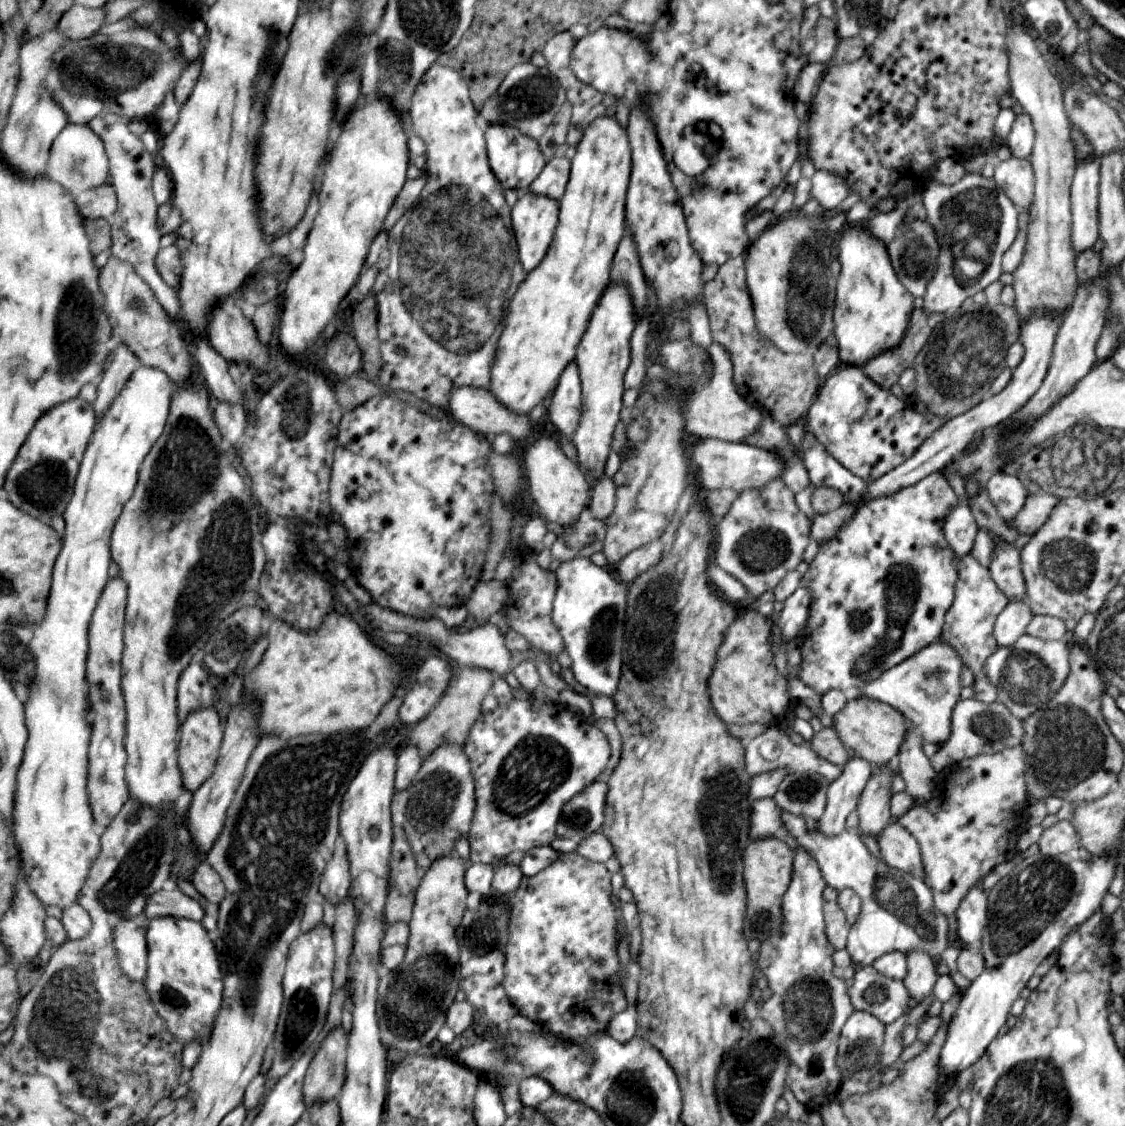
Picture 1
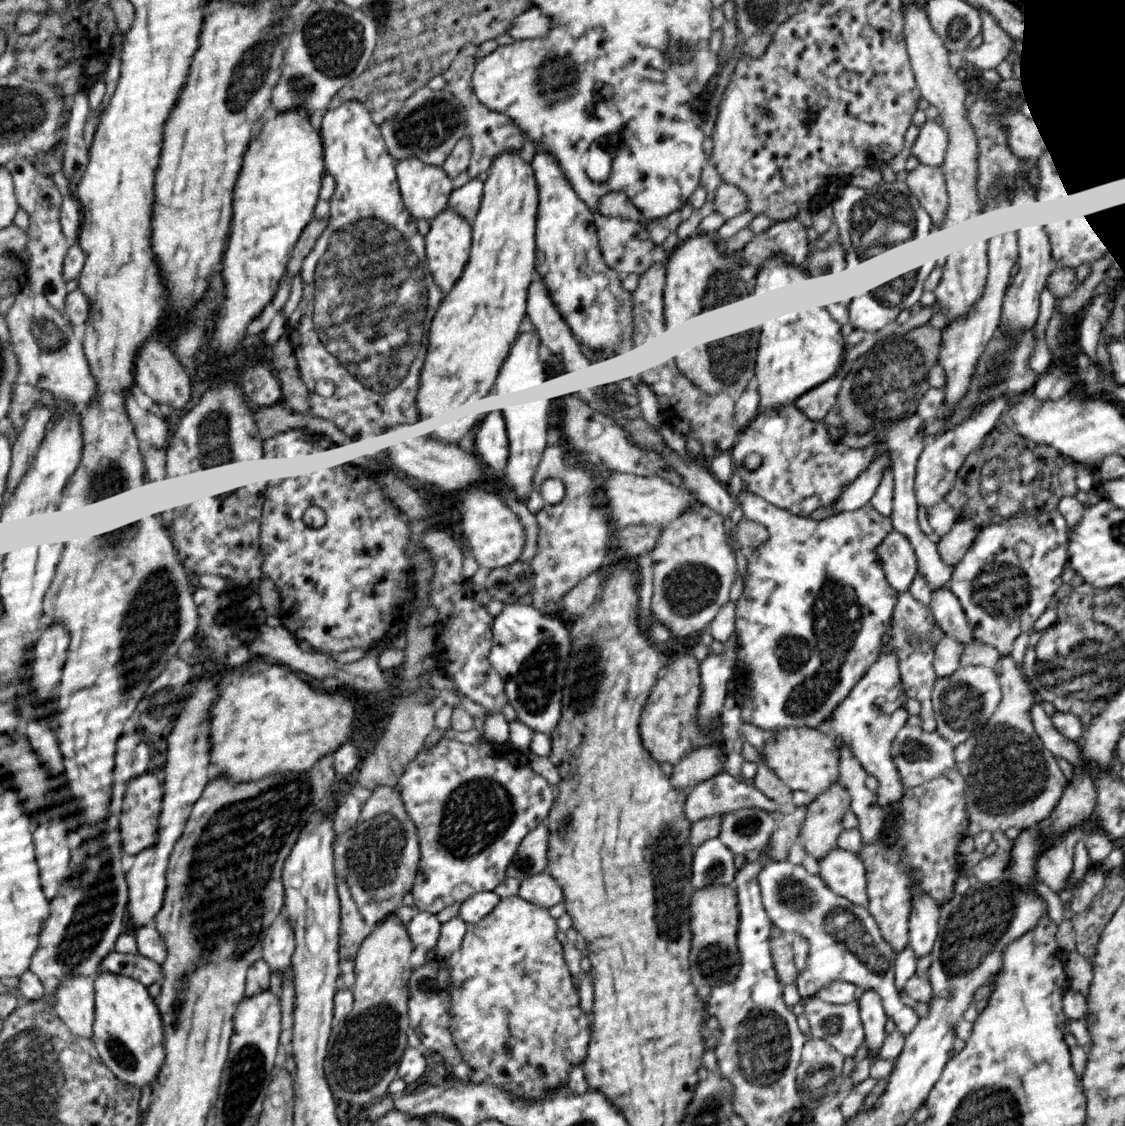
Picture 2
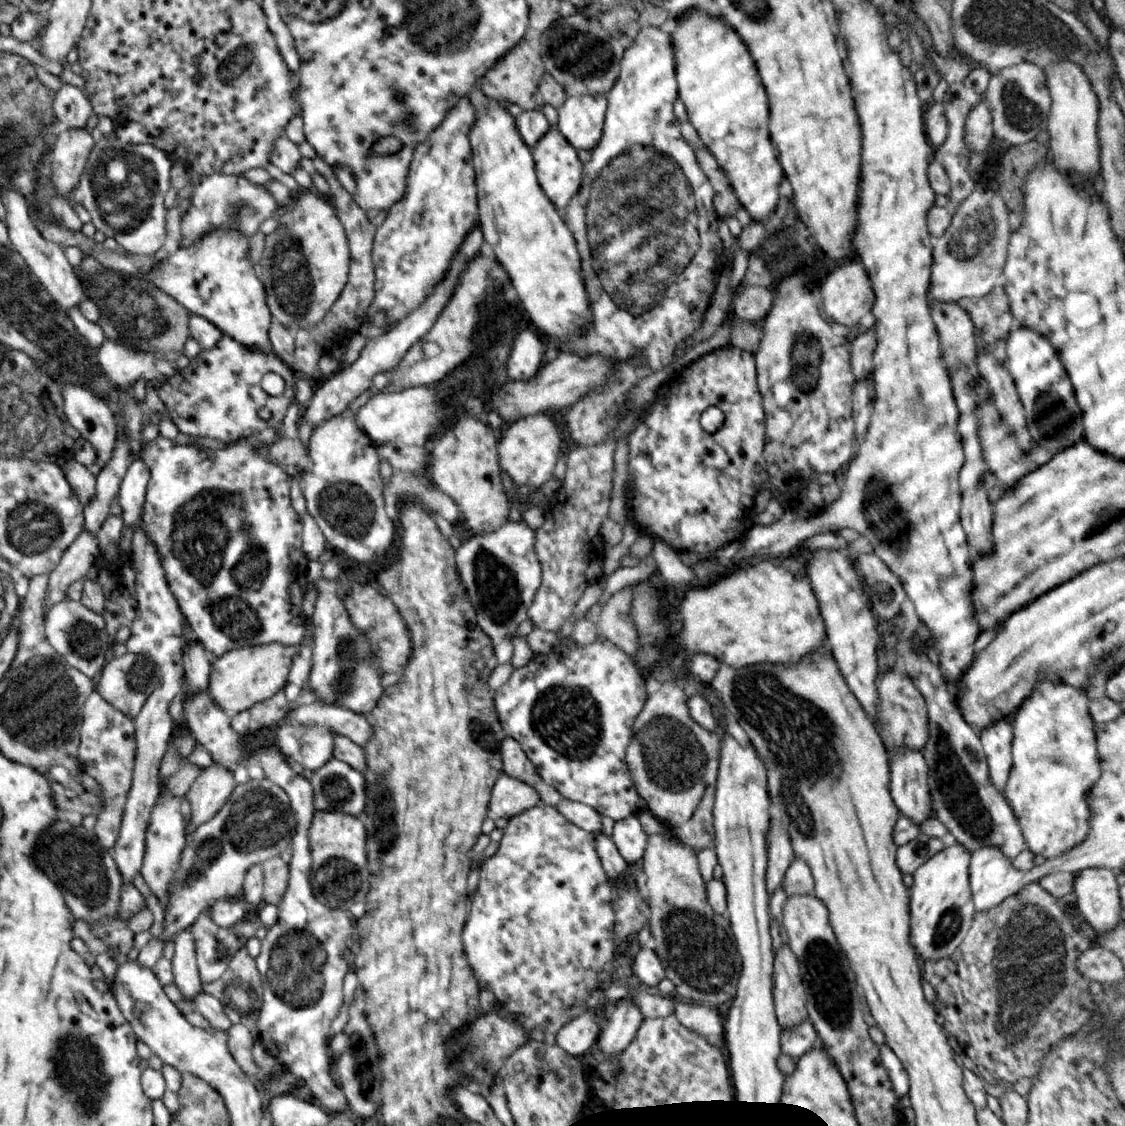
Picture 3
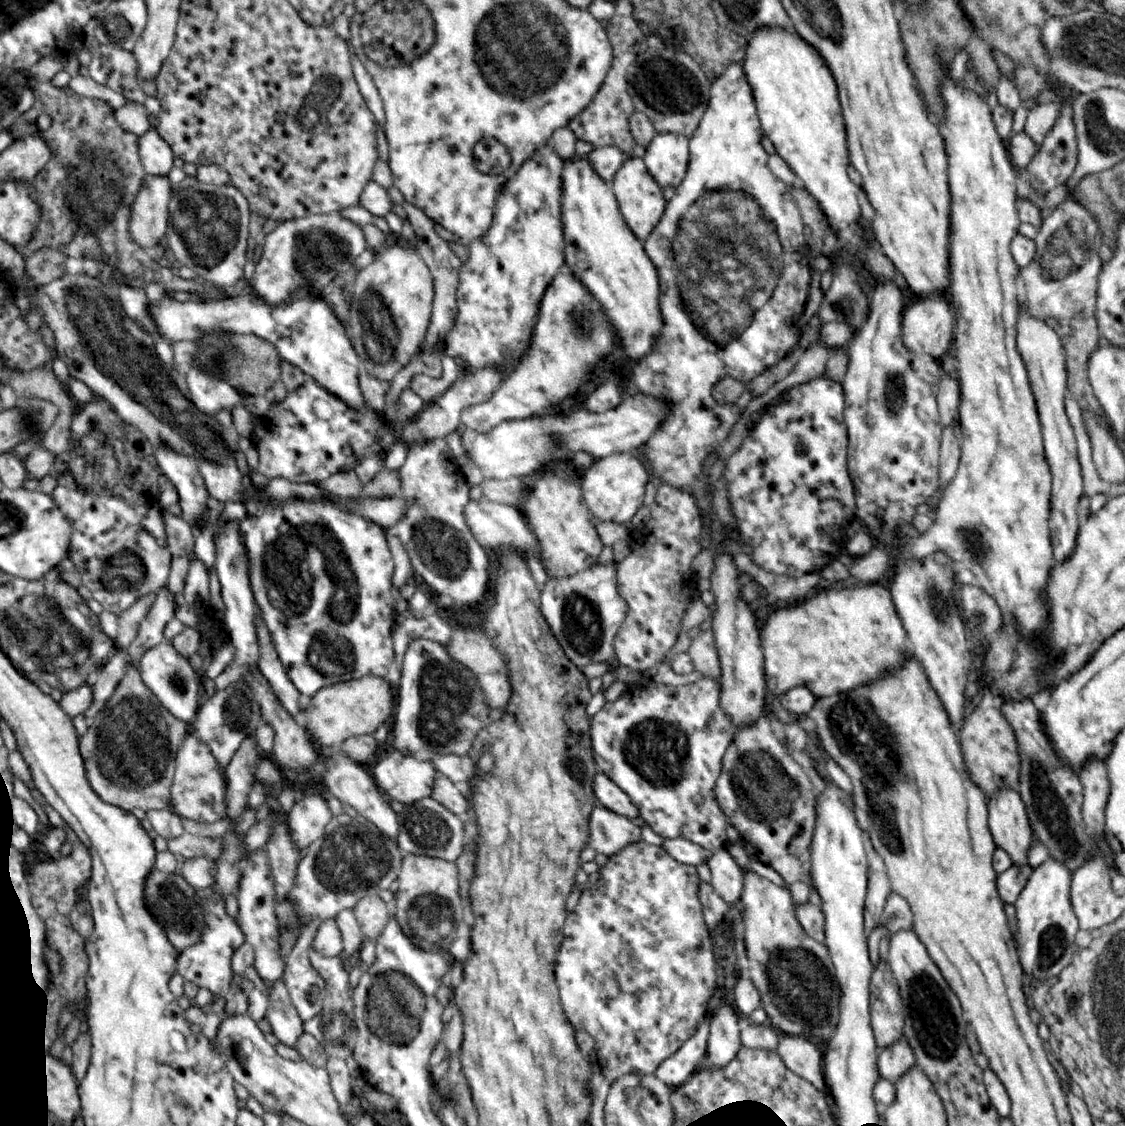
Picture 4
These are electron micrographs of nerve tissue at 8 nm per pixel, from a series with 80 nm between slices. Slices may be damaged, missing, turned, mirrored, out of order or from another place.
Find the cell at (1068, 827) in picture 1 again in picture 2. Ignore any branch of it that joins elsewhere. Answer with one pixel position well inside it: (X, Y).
(992, 868)

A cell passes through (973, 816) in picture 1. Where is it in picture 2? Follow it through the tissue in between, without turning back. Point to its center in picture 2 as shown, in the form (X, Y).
(933, 820)

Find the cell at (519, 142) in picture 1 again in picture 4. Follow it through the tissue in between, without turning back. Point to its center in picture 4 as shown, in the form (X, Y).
(667, 160)

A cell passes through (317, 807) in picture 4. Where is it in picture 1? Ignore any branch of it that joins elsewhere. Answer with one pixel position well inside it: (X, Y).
(898, 849)

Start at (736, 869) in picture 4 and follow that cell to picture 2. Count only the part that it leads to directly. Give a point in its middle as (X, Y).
(423, 930)

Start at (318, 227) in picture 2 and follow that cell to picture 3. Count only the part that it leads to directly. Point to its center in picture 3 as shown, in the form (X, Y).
(727, 204)

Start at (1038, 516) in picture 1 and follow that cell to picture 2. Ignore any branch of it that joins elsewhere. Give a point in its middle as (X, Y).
(956, 543)

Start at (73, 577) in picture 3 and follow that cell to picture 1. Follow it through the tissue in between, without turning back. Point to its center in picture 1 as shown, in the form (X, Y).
(1004, 568)

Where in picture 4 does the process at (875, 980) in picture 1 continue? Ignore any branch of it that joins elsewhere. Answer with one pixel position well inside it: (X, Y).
(307, 989)

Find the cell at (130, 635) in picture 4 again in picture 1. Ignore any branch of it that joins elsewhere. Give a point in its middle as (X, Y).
(1069, 754)

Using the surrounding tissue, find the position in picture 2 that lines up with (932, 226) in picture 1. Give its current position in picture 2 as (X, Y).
(846, 230)

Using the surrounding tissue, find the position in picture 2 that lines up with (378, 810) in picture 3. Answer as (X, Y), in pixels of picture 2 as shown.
(671, 897)

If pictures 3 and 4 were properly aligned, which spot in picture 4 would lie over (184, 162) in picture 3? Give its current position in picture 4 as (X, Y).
(264, 201)

